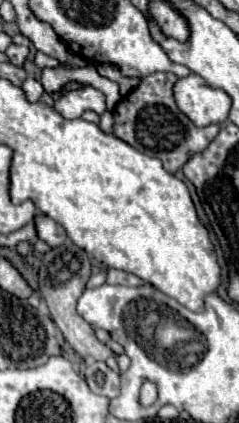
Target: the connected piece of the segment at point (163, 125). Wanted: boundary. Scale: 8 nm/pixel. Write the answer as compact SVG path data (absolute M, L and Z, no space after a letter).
M152 73L130 91L114 109L114 135L144 155L156 157L164 163L168 173L176 173L194 155L202 153L218 135L216 125L196 127L178 107L172 95L178 77L174 73Z

